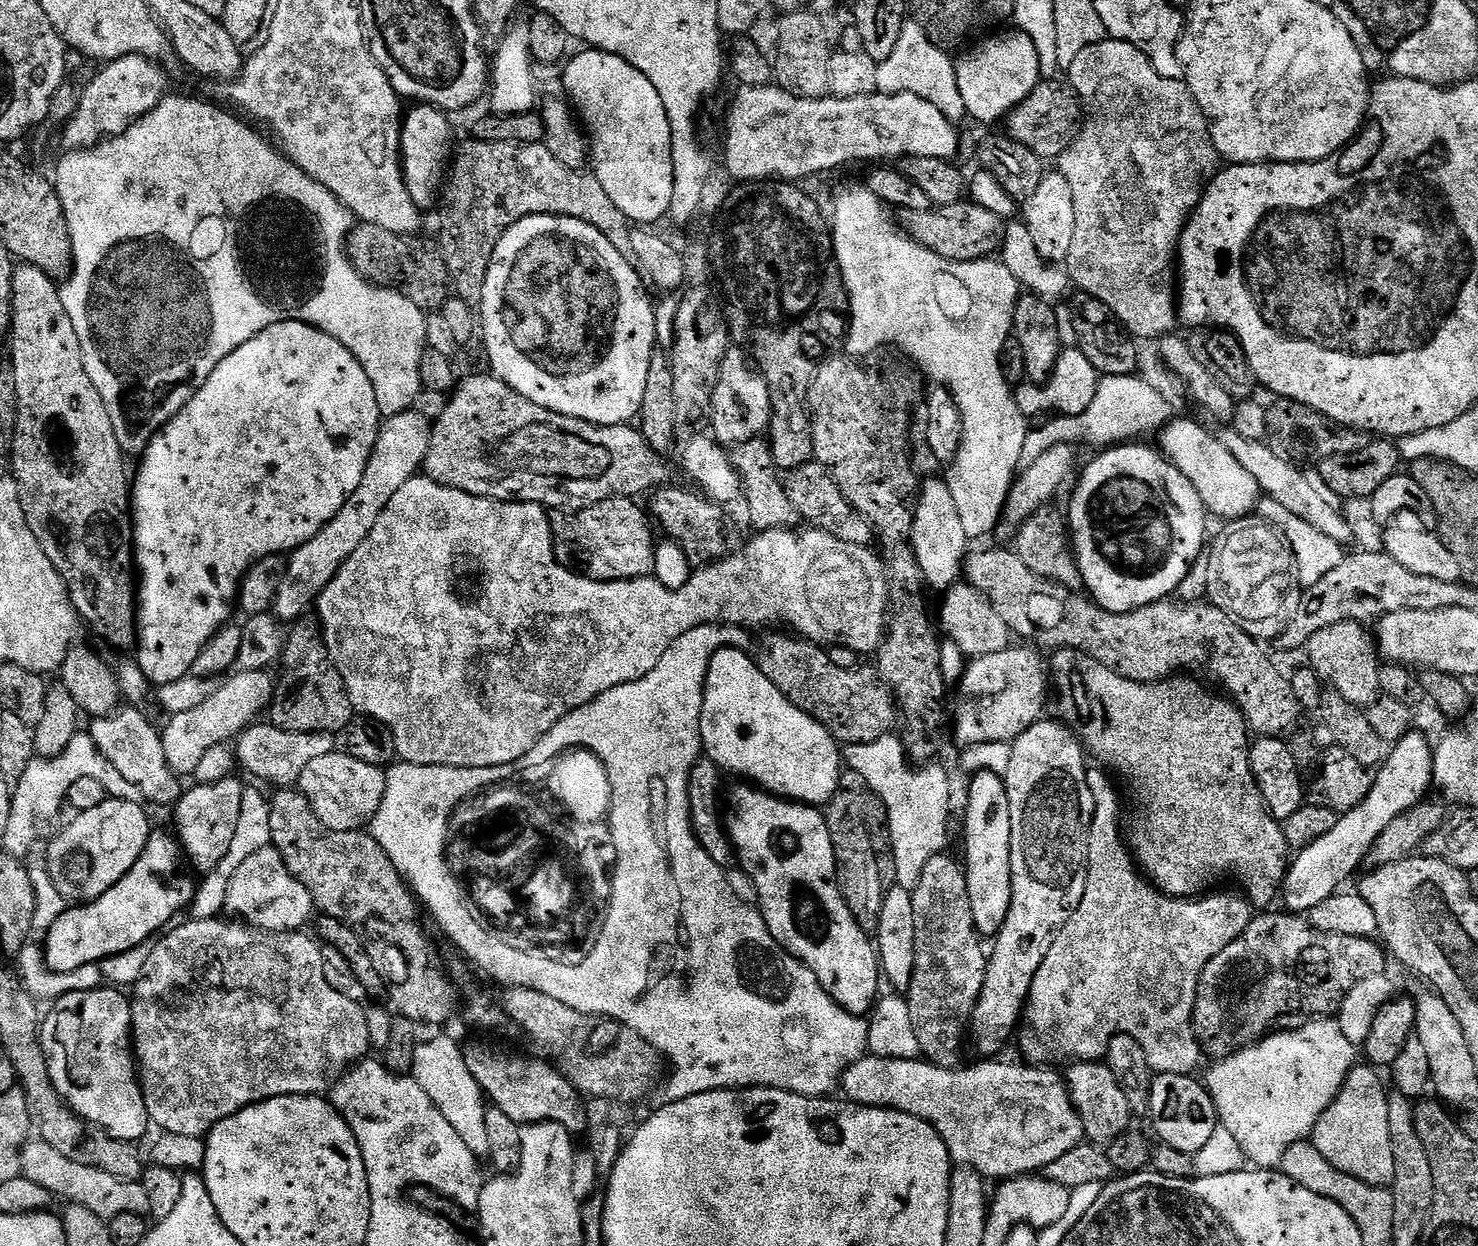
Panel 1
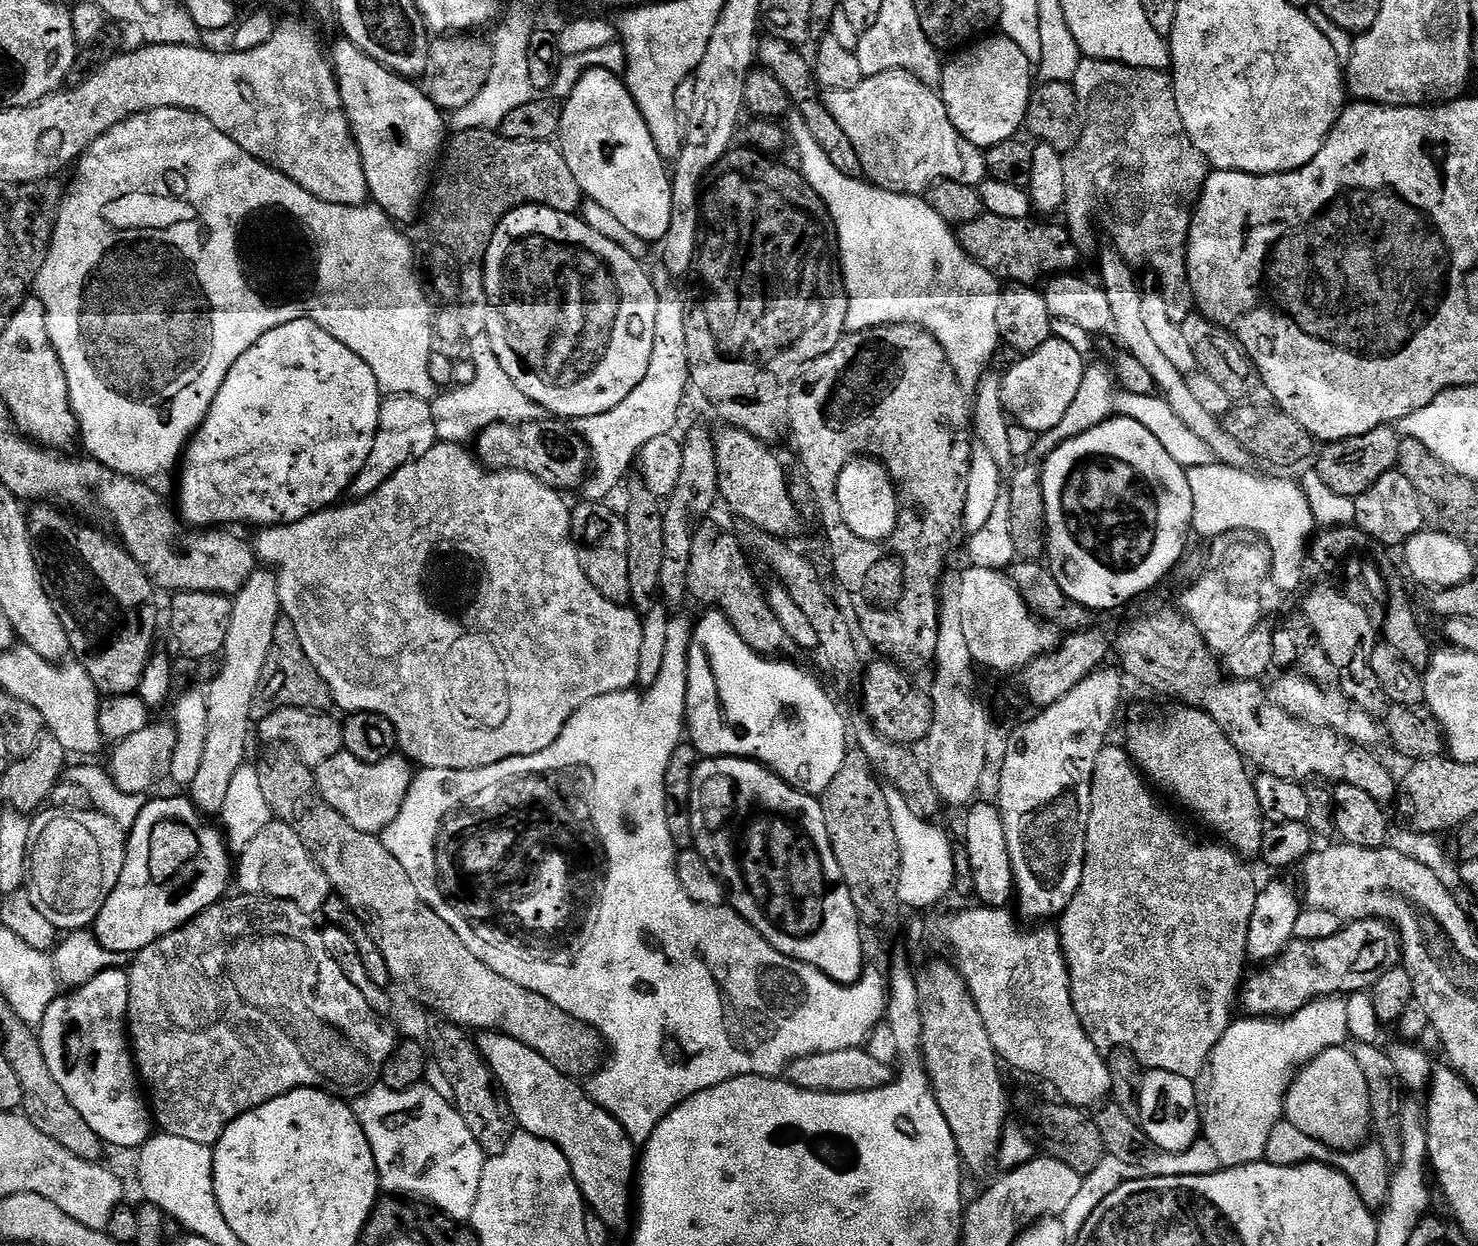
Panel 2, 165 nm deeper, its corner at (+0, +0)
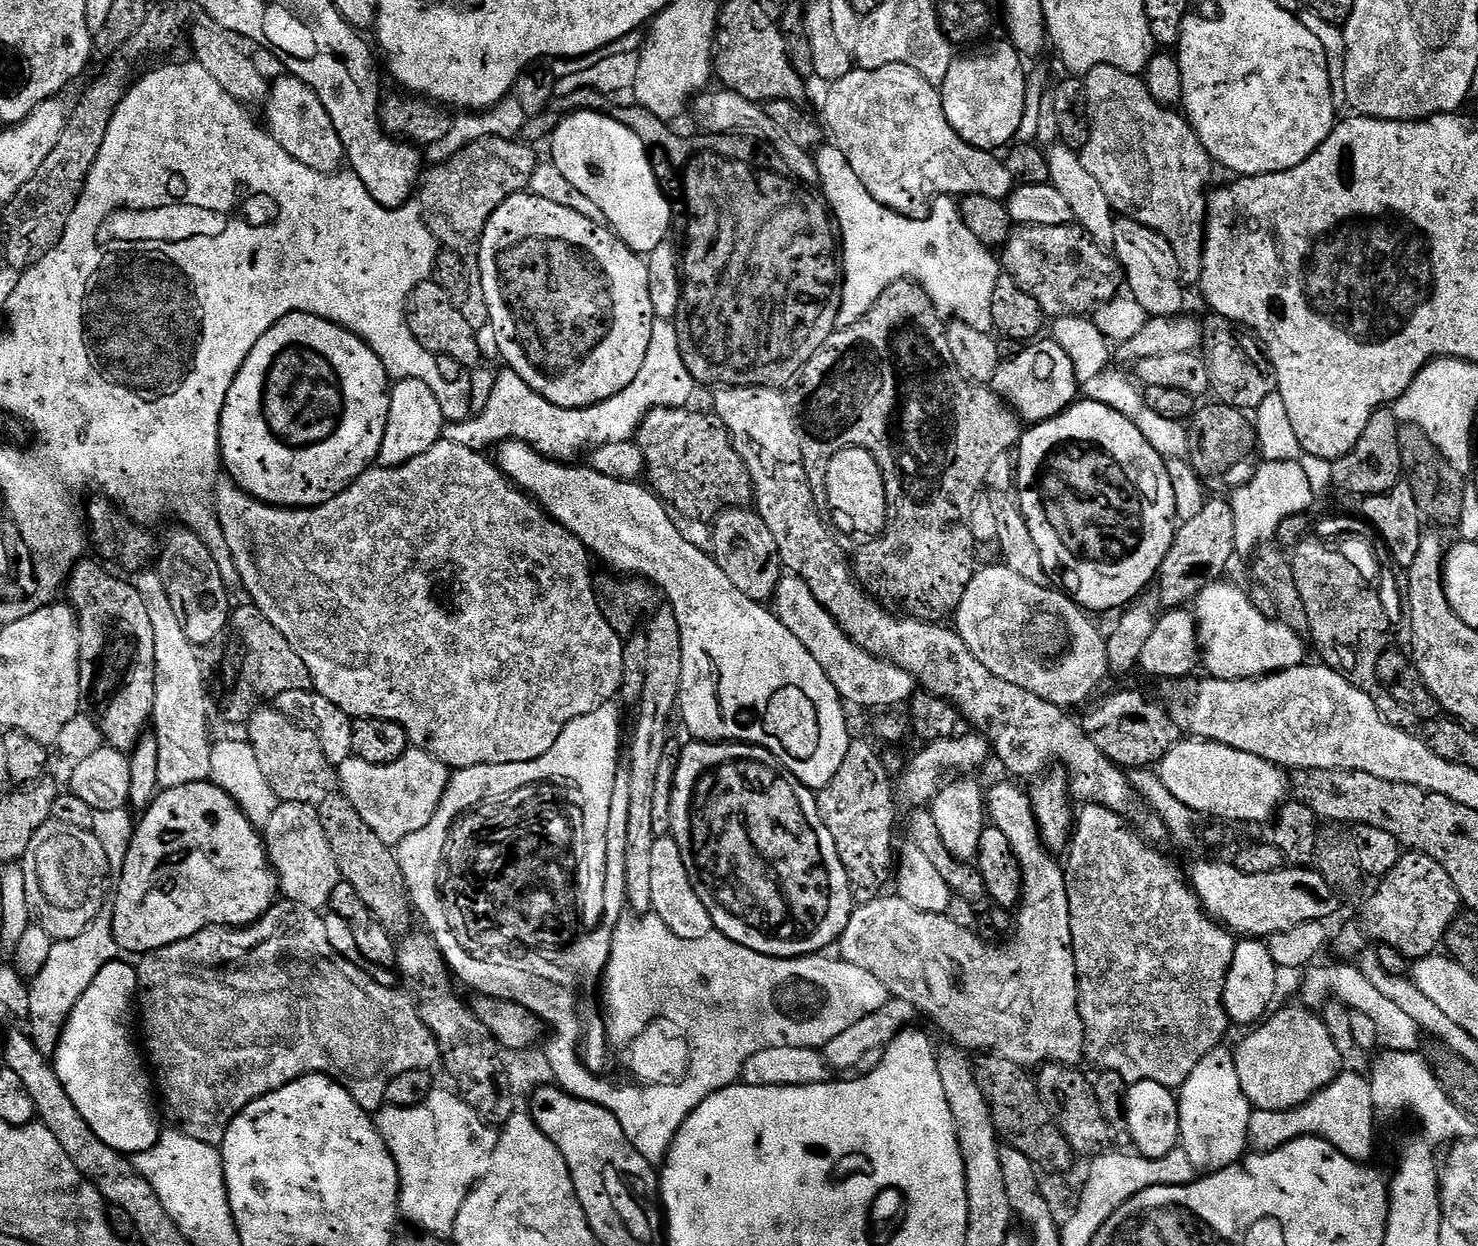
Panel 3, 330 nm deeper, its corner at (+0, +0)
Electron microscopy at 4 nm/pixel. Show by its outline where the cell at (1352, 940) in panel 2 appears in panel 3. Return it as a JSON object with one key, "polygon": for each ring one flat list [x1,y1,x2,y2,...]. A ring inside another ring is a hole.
{"polygon":[[1411,850,1405,851,1403,855,1400,857,1400,861,1396,863,1394,866,1394,870,1390,870,1387,876,1383,877,1379,881,1380,884,1380,892,1376,892,1372,897,1369,898,1368,901,1364,904,1364,909,1360,912,1360,921,1357,924,1348,924,1344,929,1340,932,1340,937,1335,937,1334,940,1334,948,1336,944,1336,952,1337,957,1340,958,1352,958,1348,956,1355,957,1357,954,1363,953,1365,951,1366,945,1364,945,1364,940,1376,940,1375,943,1377,945,1388,945,1390,947,1395,948,1402,953,1405,959,1408,962,1415,962,1417,960,1423,960,1424,957,1433,955,1443,945,1444,936,1448,932,1448,927,1452,924,1452,921,1456,919,1457,916,1460,915,1462,911,1462,901,1460,899,1460,895,1458,894,1458,890,1454,886,1454,882,1450,882,1450,874,1446,874,1446,870,1442,870,1442,866,1438,862,1434,862,1434,858,1430,858,1426,854,1422,854,1421,852,1413,852]]}

